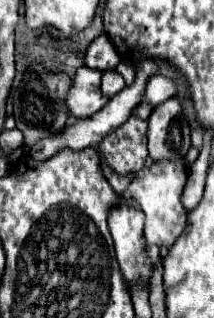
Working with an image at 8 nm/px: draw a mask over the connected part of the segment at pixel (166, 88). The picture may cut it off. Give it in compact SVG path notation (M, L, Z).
M152 78L148 82L144 100L152 102L152 106L156 106L156 104L172 98L174 94L176 94L176 84L170 78Z

